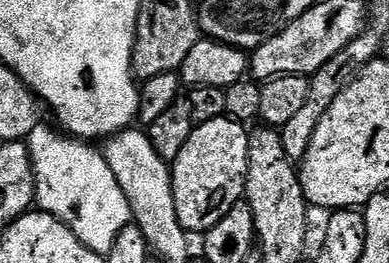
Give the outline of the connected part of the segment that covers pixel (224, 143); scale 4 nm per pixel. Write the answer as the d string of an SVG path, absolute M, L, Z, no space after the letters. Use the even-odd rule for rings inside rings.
M224 116L209 120L209 124L196 126L177 160L170 163L177 220L184 230L192 235L202 235L213 228L213 224L217 224L229 208L239 203L244 197L243 189L247 183L248 156L249 130L244 123Z

